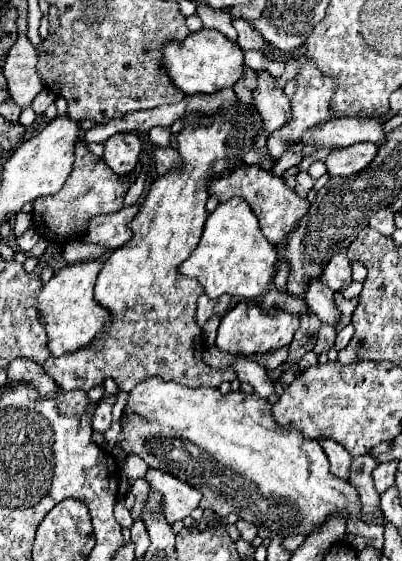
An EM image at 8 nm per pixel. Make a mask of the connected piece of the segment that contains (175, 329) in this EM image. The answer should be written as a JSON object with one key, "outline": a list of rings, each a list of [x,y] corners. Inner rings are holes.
{"outline":[[[237,100],[235,108],[223,106],[209,116],[189,112],[181,120],[185,124],[177,134],[181,166],[171,168],[151,184],[137,216],[129,222],[133,238],[113,250],[99,272],[95,300],[111,310],[113,324],[97,336],[93,348],[69,352],[59,358],[49,356],[43,364],[45,372],[63,390],[91,390],[103,384],[105,378],[113,378],[125,392],[131,392],[139,380],[149,376],[175,380],[191,388],[217,388],[237,378],[231,368],[217,370],[201,360],[201,328],[195,320],[195,308],[203,288],[197,280],[181,274],[177,266],[189,258],[199,244],[203,224],[209,216],[205,210],[209,182],[245,164],[243,154],[253,150],[253,142],[259,134],[265,134],[263,118],[253,104],[247,106]],[[203,118],[209,118],[211,124],[199,124]]]}

